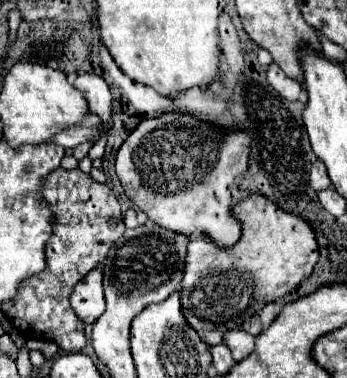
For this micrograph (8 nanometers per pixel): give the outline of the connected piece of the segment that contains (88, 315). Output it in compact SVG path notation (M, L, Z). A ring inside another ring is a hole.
M103 265L89 271L87 277L73 289L71 307L83 323L95 323L101 313L105 311L105 297L103 297Z

